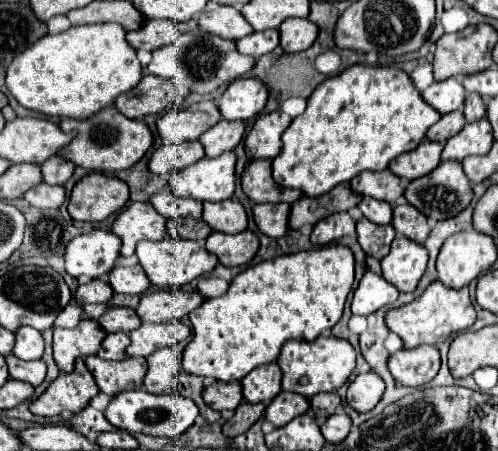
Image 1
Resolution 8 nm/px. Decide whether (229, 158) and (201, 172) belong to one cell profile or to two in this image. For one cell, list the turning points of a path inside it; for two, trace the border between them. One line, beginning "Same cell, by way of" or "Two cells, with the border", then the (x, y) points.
Same cell, by way of (215, 165)

